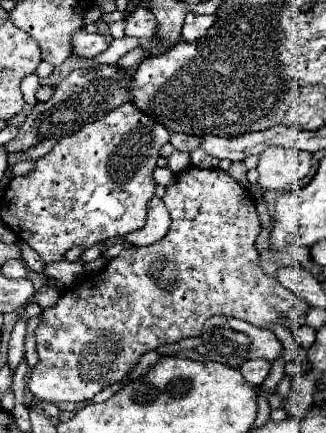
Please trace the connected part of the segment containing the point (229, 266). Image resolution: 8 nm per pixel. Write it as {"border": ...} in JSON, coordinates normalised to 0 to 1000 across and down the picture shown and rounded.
{"border":[[[577,386],[509,432],[509,455],[497,464],[528,501],[528,524],[497,557],[454,570],[393,566],[313,621],[313,630],[282,630],[239,658],[209,663],[172,709],[129,718],[129,751],[110,760],[123,829],[80,889],[117,926],[270,926],[301,903],[368,880],[399,852],[411,852],[448,811],[577,778],[613,778],[626,741],[650,727],[730,732],[791,755],[865,746],[896,764],[933,751],[933,727],[951,704],[859,658],[847,640],[810,635],[791,617],[779,561],[804,524],[785,478],[773,455],[761,455],[761,441],[693,395]]]}

